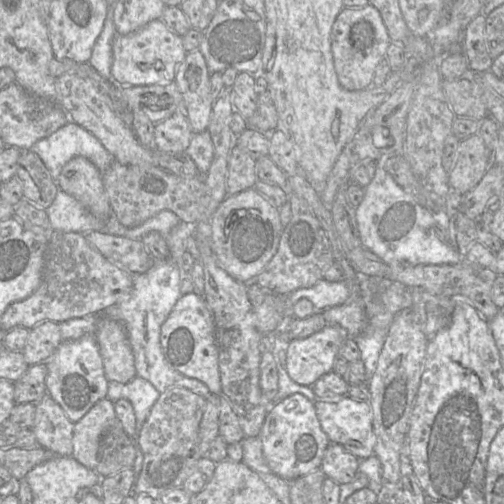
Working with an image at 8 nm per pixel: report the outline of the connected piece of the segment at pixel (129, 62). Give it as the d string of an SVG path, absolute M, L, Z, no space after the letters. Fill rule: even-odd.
M161 19L152 20L127 35L117 34L112 43L112 53L111 78L115 84L120 84L118 87L171 83L175 80L177 67L184 61L187 54L183 47L182 37L168 29Z

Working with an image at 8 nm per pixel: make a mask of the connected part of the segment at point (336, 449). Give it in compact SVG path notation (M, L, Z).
M330 443L325 451L321 470L336 483L351 482L358 474L360 460L339 444Z

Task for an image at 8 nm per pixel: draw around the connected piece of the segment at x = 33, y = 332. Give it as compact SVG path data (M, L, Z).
M44 321L29 330L26 344L22 350L29 366L46 362L63 342L60 324Z

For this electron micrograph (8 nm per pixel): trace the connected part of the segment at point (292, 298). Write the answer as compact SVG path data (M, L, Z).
M321 279L313 286L301 288L288 294L288 304L294 305L302 298L310 300L315 311L321 311L342 305L350 296L350 289L347 283L342 280L329 282Z

